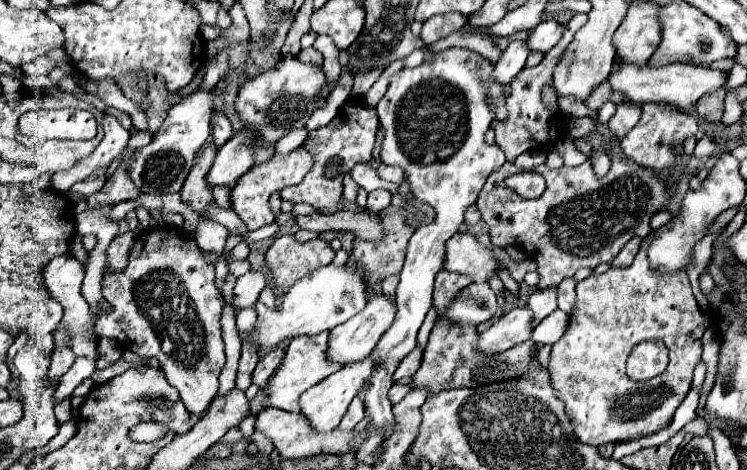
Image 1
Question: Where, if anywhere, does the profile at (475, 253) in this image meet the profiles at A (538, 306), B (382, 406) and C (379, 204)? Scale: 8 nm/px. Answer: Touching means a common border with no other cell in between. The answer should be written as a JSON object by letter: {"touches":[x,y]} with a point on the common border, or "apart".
{"A":"apart","B":{"touches":[444,248]},"C":"apart"}

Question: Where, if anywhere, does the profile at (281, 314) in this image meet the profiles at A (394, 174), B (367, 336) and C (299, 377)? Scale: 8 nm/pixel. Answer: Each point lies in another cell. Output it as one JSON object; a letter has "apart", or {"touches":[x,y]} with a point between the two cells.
{"A":"apart","B":{"touches":[354,314]},"C":{"touches":[309,334]}}

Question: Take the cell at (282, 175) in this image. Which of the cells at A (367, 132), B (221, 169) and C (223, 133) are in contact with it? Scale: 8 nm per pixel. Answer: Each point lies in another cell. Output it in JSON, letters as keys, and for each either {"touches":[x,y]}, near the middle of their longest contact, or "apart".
{"A":{"touches":[307,173]},"B":{"touches":[241,175]},"C":"apart"}

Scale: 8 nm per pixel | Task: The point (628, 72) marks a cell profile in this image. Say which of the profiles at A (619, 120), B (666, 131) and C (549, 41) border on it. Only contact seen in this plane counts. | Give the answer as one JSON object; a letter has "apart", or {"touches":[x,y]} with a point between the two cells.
{"A":{"touches":[633,102]},"B":{"touches":[666,103]},"C":"apart"}

